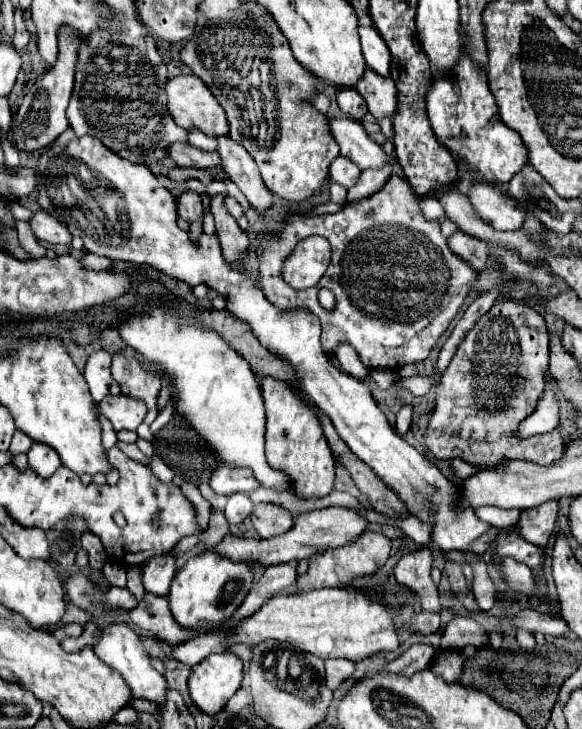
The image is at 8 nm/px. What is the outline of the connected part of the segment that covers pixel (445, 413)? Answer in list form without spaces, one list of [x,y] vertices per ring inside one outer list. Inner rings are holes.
[[[508,299],[508,309],[484,313],[458,345],[436,389],[436,407],[426,431],[426,445],[438,459],[460,457],[472,465],[502,457],[550,465],[564,453],[558,431],[552,437],[516,437],[516,427],[536,409],[548,371],[548,329],[544,317],[522,301]]]

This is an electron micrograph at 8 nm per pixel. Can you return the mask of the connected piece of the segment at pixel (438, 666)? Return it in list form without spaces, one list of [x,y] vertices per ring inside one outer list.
[[[440,651],[436,655],[436,661],[432,661],[430,669],[440,675],[444,681],[448,683],[456,683],[460,673],[462,673],[462,665],[464,665],[464,655],[460,651]]]

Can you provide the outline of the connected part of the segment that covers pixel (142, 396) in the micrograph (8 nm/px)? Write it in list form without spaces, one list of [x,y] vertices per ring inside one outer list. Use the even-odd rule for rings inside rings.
[[[116,353],[112,357],[112,377],[120,385],[122,395],[146,403],[148,413],[144,421],[152,425],[158,415],[156,397],[162,389],[160,377],[152,369],[144,367],[136,357],[128,357],[122,353]]]

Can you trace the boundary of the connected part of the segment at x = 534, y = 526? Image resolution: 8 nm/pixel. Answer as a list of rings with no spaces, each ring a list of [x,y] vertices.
[[[556,501],[544,503],[536,509],[526,509],[518,521],[520,527],[520,535],[526,537],[526,541],[546,547],[550,535],[554,533],[554,525],[556,525],[556,513],[558,513],[558,505]]]

